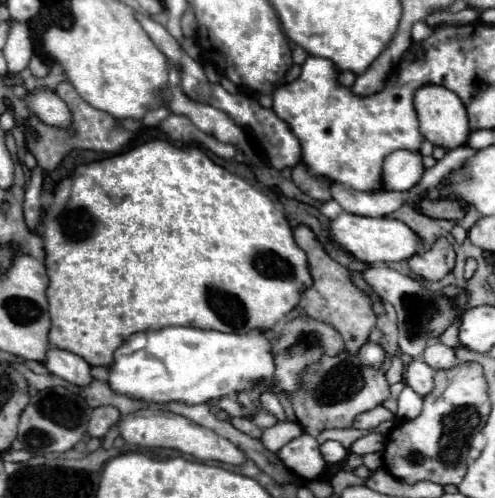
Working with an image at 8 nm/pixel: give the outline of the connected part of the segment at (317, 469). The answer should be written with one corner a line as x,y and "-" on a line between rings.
303,434
289,444
285,444
279,452
277,458
299,478
303,480
319,480
327,474
329,464
323,460
319,452
319,444
313,436

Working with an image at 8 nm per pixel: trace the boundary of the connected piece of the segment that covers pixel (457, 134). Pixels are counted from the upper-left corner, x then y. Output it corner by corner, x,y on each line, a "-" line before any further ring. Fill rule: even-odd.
433,84
419,88
415,92
415,110
417,110
417,116
419,116
421,134
433,146
439,146
439,148
445,148
445,150
455,150
455,148
467,144
467,140
471,136
469,118
467,118
463,102
451,90
447,90
443,86
433,86

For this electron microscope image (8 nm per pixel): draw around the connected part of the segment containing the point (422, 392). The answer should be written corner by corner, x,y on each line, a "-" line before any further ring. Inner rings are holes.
413,360
405,368
405,384
411,386
421,398
425,398
427,394
433,392
433,388
435,388
433,376
435,376
435,370
429,368
429,364
425,364
423,360

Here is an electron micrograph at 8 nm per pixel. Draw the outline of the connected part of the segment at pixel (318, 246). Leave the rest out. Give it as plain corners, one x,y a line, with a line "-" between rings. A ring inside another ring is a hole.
297,226
293,230
293,234
297,238
295,242
299,244
299,248
305,250
305,254
309,258
309,268
311,268
311,274
313,274
313,286
307,288
301,294
301,302
299,302
297,310
293,312
293,316
303,312
307,316
313,316
317,320
325,320
325,322
333,324
341,332
347,350
349,352
357,352
367,342
367,336
375,328
375,322
377,322
377,316
369,308
369,298
359,288
355,288
351,284
349,270
345,266
341,266
339,262
335,262
325,252
323,244
317,240
317,236
315,236
315,232
311,228

